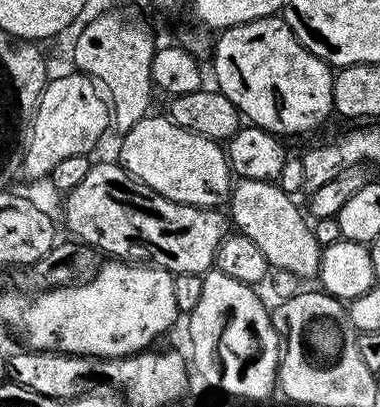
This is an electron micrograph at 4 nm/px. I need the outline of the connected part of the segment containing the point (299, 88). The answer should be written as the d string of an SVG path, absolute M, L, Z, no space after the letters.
M274 16L244 22L232 26L230 30L222 30L216 35L211 55L213 74L217 77L216 89L220 90L241 114L246 123L263 128L278 136L285 134L309 134L317 130L333 109L333 76L334 71L319 56L307 52L303 44L291 32L284 17Z

